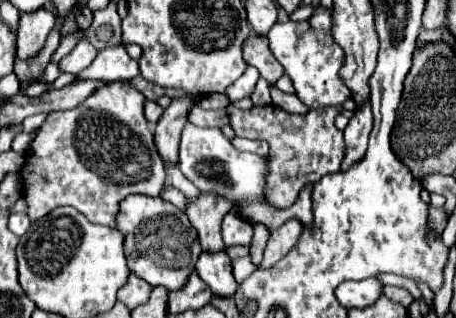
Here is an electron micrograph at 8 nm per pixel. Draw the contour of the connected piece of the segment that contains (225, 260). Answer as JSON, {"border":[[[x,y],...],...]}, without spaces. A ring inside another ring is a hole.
{"border":[[[226,252],[200,254],[196,262],[196,272],[218,298],[232,298],[238,288],[236,280],[232,278],[232,266]]]}

